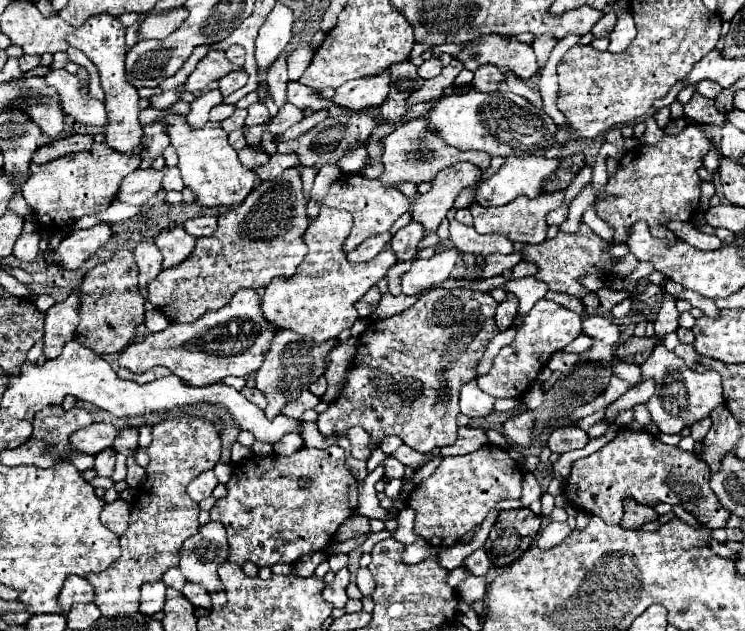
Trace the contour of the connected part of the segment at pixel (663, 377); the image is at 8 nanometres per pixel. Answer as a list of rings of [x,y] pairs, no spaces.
[[[657,345],[643,363],[643,379],[655,379],[659,386],[659,391],[655,391],[646,404],[661,433],[679,433],[683,427],[709,417],[711,411],[723,403],[721,375],[717,371],[691,371],[683,359],[679,359],[673,351],[667,351],[665,345]]]

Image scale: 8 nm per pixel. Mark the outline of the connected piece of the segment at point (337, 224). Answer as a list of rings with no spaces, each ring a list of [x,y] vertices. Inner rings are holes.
[[[327,163],[327,167],[319,169],[315,177],[315,185],[311,189],[311,199],[319,205],[319,215],[309,223],[307,231],[303,233],[309,251],[293,277],[273,279],[265,287],[265,295],[263,295],[263,313],[267,321],[271,321],[281,329],[289,329],[293,333],[311,337],[313,343],[325,343],[329,339],[337,339],[343,329],[351,329],[351,325],[359,317],[355,309],[355,301],[363,297],[373,285],[377,285],[379,279],[387,273],[387,269],[393,263],[397,263],[391,249],[383,249],[369,263],[347,261],[343,243],[353,227],[353,217],[345,209],[329,209],[323,205],[323,199],[331,183],[339,177],[341,177],[341,169],[337,165]]]

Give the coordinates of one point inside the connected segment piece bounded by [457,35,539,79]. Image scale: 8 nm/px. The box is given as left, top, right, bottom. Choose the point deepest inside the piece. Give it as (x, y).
(518, 57)

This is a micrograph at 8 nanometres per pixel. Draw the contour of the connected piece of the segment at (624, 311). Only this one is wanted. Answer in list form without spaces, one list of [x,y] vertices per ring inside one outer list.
[[[623,299],[621,303],[617,303],[613,309],[611,309],[611,319],[613,321],[621,321],[621,319],[625,319],[627,315],[629,315],[629,311],[631,311],[631,301],[629,299]]]

